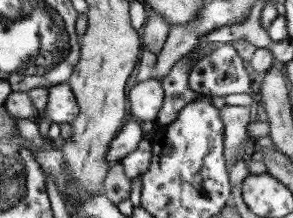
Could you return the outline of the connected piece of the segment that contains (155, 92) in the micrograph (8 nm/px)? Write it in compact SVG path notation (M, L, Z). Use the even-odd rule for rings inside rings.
M152 77L130 83L126 94L128 111L136 118L136 121L144 126L154 123L163 100L161 83Z

